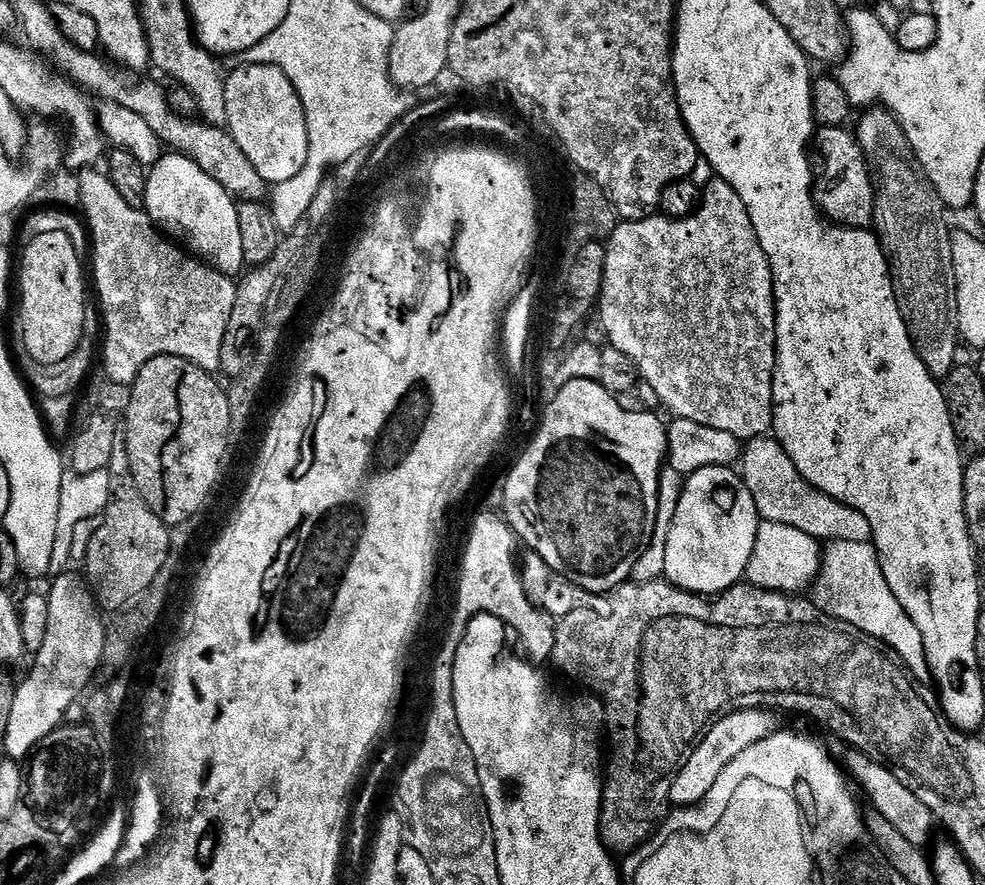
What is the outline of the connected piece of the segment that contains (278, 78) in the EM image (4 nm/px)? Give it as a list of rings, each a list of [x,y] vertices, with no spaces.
[[[245,64],[236,66],[233,72],[226,76],[226,128],[232,133],[234,142],[242,146],[242,154],[254,162],[254,170],[262,174],[262,178],[270,186],[290,182],[298,170],[306,166],[308,157],[308,127],[306,126],[306,114],[290,78],[280,68],[272,64]]]

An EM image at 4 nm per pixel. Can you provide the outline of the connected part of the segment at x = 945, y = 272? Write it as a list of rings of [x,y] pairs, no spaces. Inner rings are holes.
[[[873,106],[863,113],[860,125],[854,128],[854,135],[860,142],[864,159],[868,161],[868,170],[872,174],[872,187],[876,189],[876,215],[874,231],[884,247],[884,255],[888,257],[888,267],[892,273],[892,285],[896,287],[896,300],[904,315],[908,333],[916,347],[918,358],[937,378],[947,378],[951,375],[957,363],[956,347],[962,344],[956,317],[956,280],[954,259],[951,253],[950,225],[944,221],[946,205],[940,200],[940,195],[934,186],[920,171],[916,155],[912,152],[910,142],[896,121],[893,112],[883,106]]]

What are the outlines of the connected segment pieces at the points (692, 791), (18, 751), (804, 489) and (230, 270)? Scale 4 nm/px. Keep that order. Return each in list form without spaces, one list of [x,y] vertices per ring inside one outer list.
[[[767,708],[742,709],[740,712],[732,713],[715,721],[708,729],[700,745],[688,755],[688,759],[680,766],[679,772],[672,780],[670,786],[670,801],[676,806],[691,806],[703,804],[706,794],[718,782],[718,774],[742,754],[750,746],[770,738],[781,727],[779,715]]]
[[[69,570],[55,577],[53,583],[46,589],[46,597],[49,604],[49,625],[46,626],[45,641],[40,649],[34,653],[36,660],[28,677],[16,689],[14,698],[14,710],[10,710],[10,726],[6,726],[6,738],[2,741],[3,755],[12,761],[24,762],[31,757],[32,753],[40,747],[49,734],[65,723],[64,715],[70,706],[77,703],[80,691],[92,680],[92,675],[101,671],[103,659],[103,644],[106,624],[100,621],[101,609],[96,603],[96,597],[85,577],[75,570]]]
[[[757,436],[747,441],[742,448],[742,459],[738,464],[744,477],[744,485],[754,498],[754,506],[758,510],[761,521],[782,523],[802,530],[819,542],[862,542],[869,543],[872,538],[870,522],[866,522],[866,514],[838,502],[830,494],[818,490],[790,462],[786,450],[774,438]]]
[[[164,154],[158,163],[151,165],[142,207],[163,235],[203,260],[209,268],[236,278],[246,268],[237,205],[233,194],[218,186],[191,156]]]

